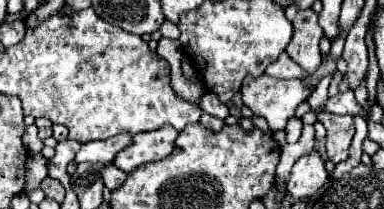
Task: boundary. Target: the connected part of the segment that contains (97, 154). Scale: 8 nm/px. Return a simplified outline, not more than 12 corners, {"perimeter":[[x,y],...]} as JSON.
{"perimeter":[[131,134],[81,146],[75,162],[113,162],[133,144]]}

